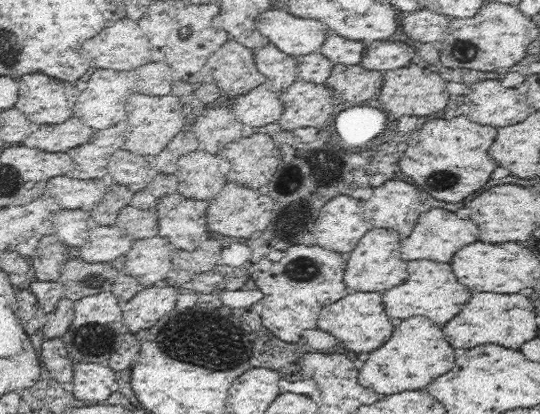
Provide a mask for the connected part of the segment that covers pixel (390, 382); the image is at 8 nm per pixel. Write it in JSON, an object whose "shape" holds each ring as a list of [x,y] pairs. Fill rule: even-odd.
{"shape":[[[412,316],[408,320],[402,320],[400,326],[394,328],[392,338],[384,346],[368,354],[368,360],[360,370],[358,382],[384,396],[404,390],[422,390],[436,376],[448,372],[454,366],[454,360],[454,348],[444,340],[442,330],[424,316]]]}

